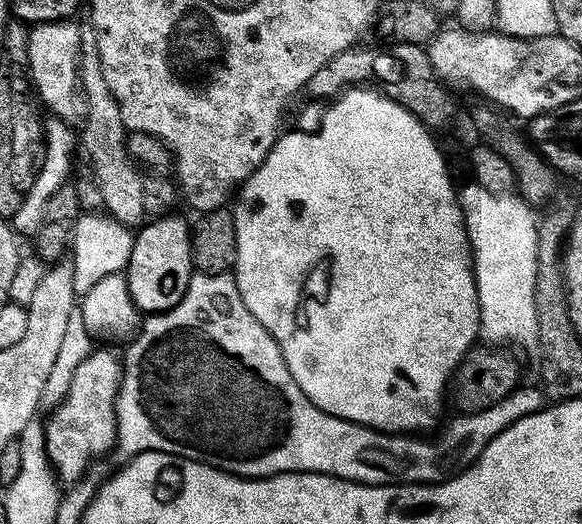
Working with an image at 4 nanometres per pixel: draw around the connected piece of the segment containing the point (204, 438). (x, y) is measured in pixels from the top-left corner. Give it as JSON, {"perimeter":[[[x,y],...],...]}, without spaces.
{"perimeter":[[[192,273],[189,288],[183,299],[173,308],[164,310],[162,314],[144,317],[141,322],[141,329],[134,338],[130,339],[127,348],[127,355],[124,353],[121,358],[123,379],[119,382],[119,396],[115,399],[115,446],[117,451],[119,450],[120,459],[130,460],[146,450],[160,450],[161,452],[169,452],[182,458],[216,466],[225,472],[236,474],[242,478],[268,478],[274,474],[328,474],[334,478],[344,478],[350,482],[363,482],[367,486],[389,486],[408,482],[420,482],[430,486],[437,482],[444,482],[446,478],[454,478],[464,466],[474,462],[476,456],[485,448],[485,444],[489,444],[489,440],[493,440],[493,436],[497,436],[517,420],[544,409],[545,406],[545,395],[538,385],[534,384],[534,386],[529,386],[525,390],[516,388],[497,404],[479,410],[476,414],[463,414],[452,426],[445,427],[446,425],[444,425],[438,431],[438,434],[440,433],[439,438],[431,438],[435,436],[412,436],[411,434],[389,434],[381,430],[370,430],[368,426],[360,426],[358,422],[350,422],[344,418],[333,416],[329,412],[317,408],[317,404],[313,404],[313,400],[309,400],[309,396],[305,396],[305,392],[301,392],[301,388],[297,388],[297,380],[293,380],[277,340],[273,340],[271,333],[251,315],[249,308],[245,308],[245,300],[241,300],[241,292],[230,273]]]}

